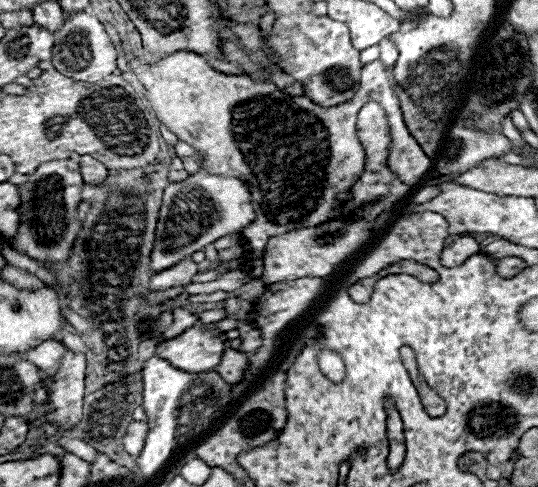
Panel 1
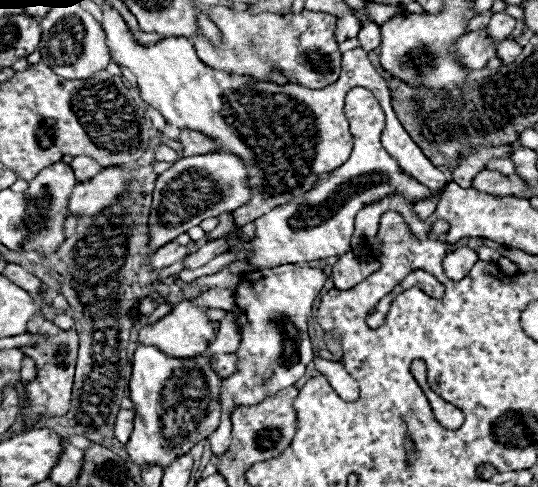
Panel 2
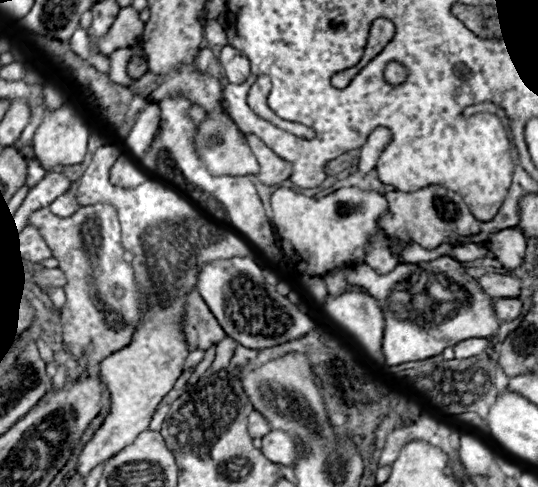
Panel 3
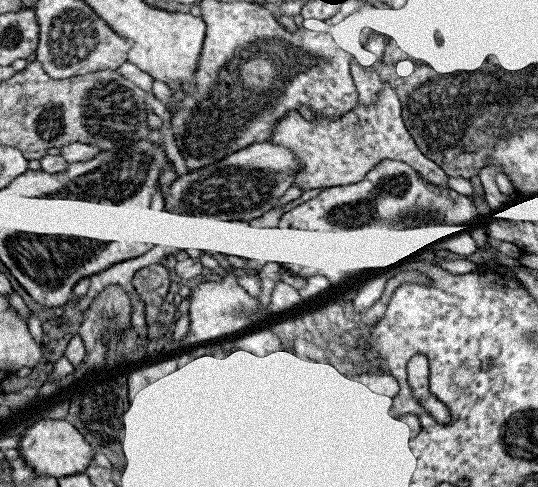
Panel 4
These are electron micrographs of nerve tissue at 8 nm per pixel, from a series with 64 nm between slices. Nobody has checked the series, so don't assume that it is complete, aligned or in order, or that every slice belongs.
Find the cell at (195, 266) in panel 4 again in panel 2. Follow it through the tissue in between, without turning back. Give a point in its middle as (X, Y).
(172, 253)

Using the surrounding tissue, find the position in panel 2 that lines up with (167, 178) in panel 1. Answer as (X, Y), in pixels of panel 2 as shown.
(157, 168)

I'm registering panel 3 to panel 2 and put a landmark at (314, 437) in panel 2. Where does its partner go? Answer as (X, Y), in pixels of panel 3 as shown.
(433, 161)

